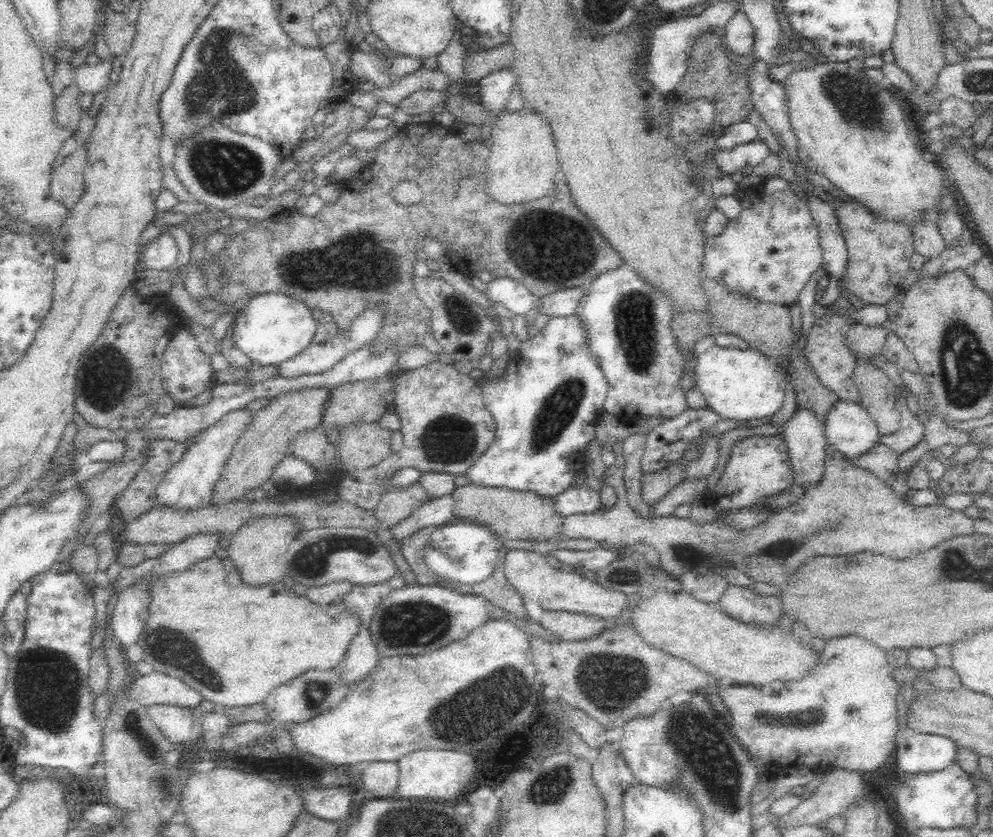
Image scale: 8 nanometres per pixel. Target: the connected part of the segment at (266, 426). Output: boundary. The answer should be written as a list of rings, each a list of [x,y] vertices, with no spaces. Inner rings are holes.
[[[300,386],[284,390],[270,396],[270,402],[262,410],[252,412],[244,432],[236,440],[220,480],[216,483],[213,502],[242,498],[245,491],[259,488],[263,481],[270,479],[272,468],[287,453],[292,438],[304,428],[322,424],[335,388],[336,386]]]

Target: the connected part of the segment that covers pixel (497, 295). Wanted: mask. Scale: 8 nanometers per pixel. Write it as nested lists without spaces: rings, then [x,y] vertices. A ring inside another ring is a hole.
[[[510,278],[494,279],[487,290],[492,300],[506,307],[514,315],[524,316],[536,306],[537,297],[524,286]]]

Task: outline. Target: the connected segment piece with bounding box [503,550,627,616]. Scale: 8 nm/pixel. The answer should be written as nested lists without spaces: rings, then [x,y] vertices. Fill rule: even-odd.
[[[510,550],[505,555],[503,569],[508,582],[524,600],[536,602],[544,611],[569,610],[585,612],[596,616],[616,616],[627,602],[627,594],[617,590],[606,590],[596,581],[586,578],[582,573],[553,568],[546,561],[546,555],[530,550]]]

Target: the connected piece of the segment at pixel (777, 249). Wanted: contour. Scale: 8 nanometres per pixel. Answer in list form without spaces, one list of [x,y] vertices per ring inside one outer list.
[[[771,174],[762,176],[760,182],[748,187],[739,200],[742,205],[738,218],[732,219],[721,238],[710,239],[705,244],[703,254],[703,275],[716,278],[732,289],[736,289],[760,301],[788,304],[798,301],[804,286],[818,268],[823,267],[823,248],[821,247],[820,229],[811,215],[806,198],[800,199],[798,193],[784,179]]]

